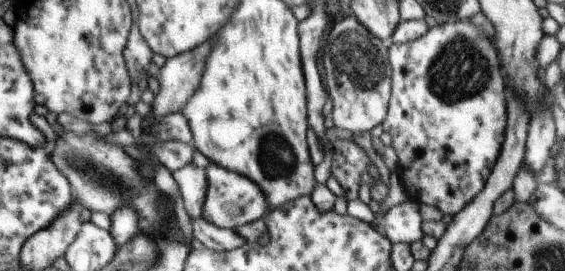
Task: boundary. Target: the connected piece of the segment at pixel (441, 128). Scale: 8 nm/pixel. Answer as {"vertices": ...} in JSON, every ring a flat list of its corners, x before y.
{"vertices":[[456,21,444,23,428,29,425,35,422,35,414,42,406,44,391,43,388,46,388,60,391,66,391,99,386,118,382,123,383,130,388,132,392,137,392,146,397,154,399,162,398,175,400,181,405,187,405,193,410,201,416,201,419,204,428,204,428,206,436,206,443,214,454,216,458,214,466,205,472,202,473,198,485,188,486,181,496,164,499,157,504,139,505,128,507,125,507,88,504,86,504,78,500,72,500,60,498,58,497,48,488,40,488,36,484,34,482,28,468,21]]}

